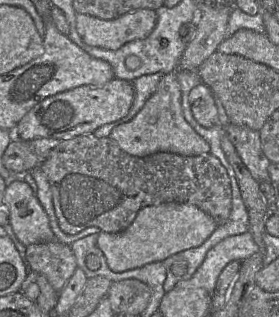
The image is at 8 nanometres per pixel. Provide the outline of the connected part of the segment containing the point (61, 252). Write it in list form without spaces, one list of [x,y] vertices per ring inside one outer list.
[[[59,240],[26,246],[30,269],[44,275],[59,293],[77,268],[71,246]]]

